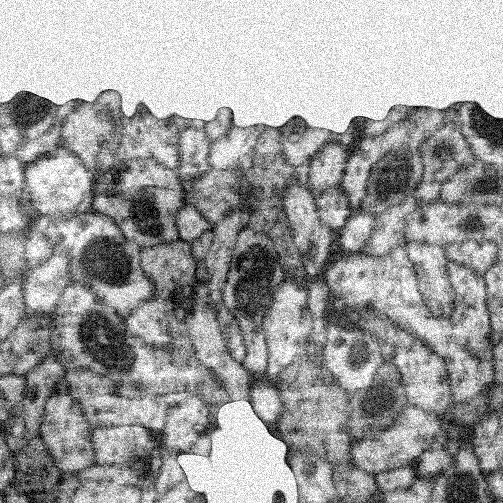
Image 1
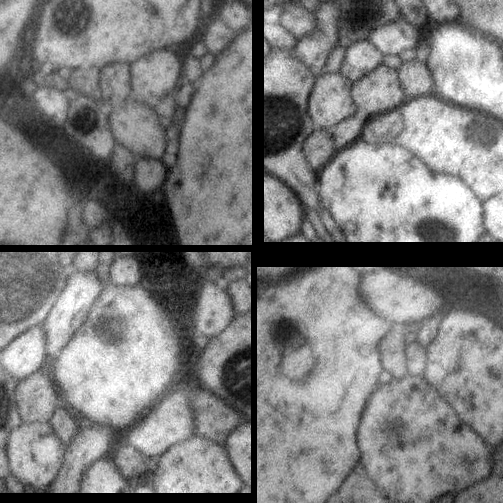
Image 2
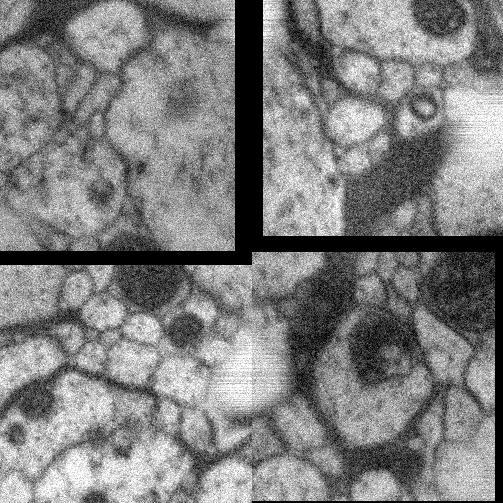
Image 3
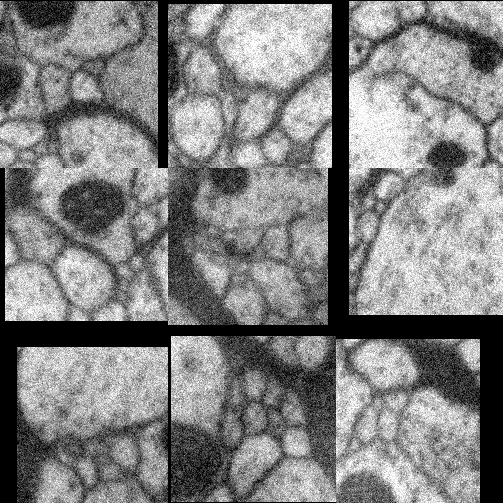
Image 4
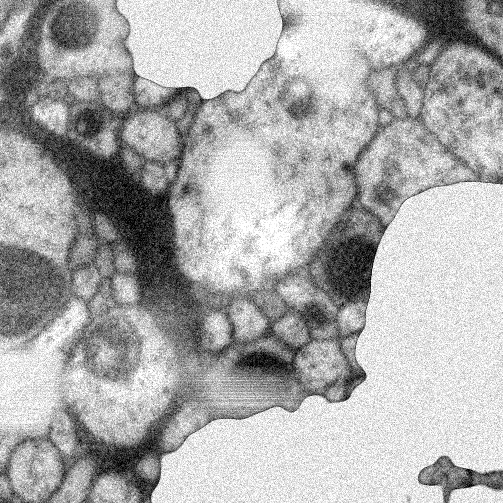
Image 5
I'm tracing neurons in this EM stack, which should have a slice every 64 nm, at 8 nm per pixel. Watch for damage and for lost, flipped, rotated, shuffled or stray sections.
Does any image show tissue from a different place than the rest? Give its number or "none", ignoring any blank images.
1

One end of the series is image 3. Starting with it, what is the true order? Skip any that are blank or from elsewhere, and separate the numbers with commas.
3, 5, 2, 4

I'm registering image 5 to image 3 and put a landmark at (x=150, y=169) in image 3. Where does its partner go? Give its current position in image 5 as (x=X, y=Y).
(x=335, y=170)

